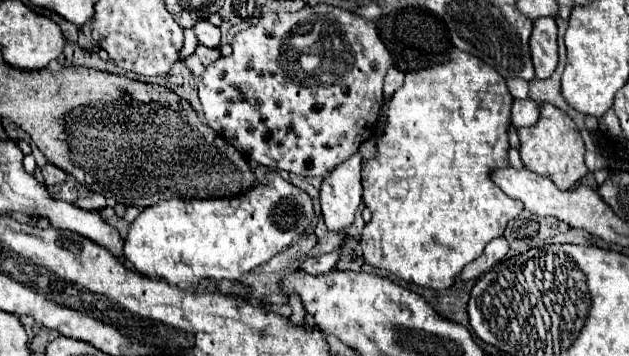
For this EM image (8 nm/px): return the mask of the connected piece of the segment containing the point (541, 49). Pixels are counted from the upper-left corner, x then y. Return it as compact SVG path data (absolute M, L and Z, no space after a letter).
M552 16L534 20L534 30L530 34L530 56L534 64L536 78L546 80L558 64L558 46L556 46L556 22Z

